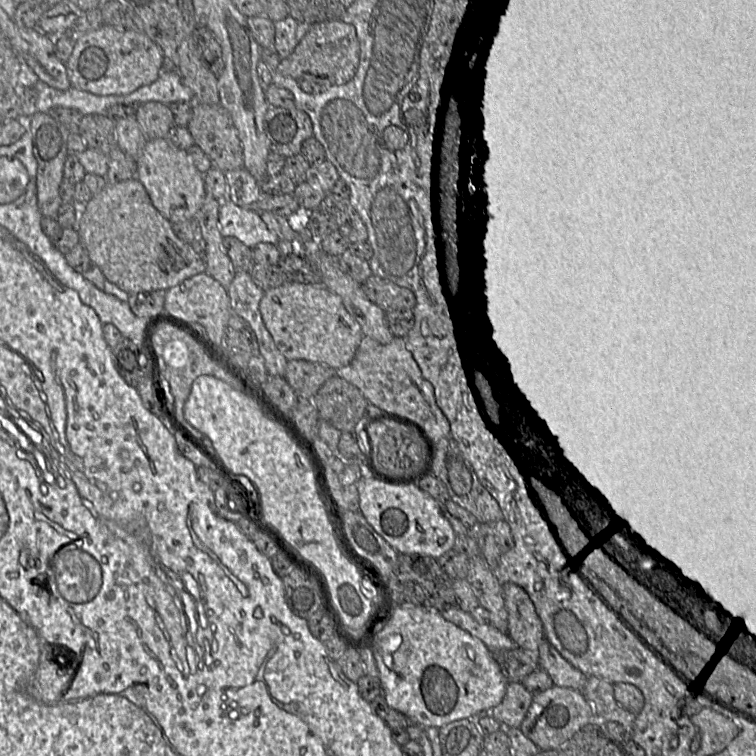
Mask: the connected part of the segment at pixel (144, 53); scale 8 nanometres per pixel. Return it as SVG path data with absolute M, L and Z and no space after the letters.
M106 24L94 31L76 34L66 69L71 86L99 96L128 95L152 84L164 69L161 48L143 32Z

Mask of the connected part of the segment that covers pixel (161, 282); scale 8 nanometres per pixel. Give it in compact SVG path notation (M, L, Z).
M136 177L107 183L101 192L93 195L86 204L77 232L91 263L101 269L108 281L128 294L167 290L189 277L206 272L204 258L194 251L191 243L184 242L174 233L172 223L154 207L145 187Z

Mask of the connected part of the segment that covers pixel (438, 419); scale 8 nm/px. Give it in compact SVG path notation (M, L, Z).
M364 336L352 361L335 374L356 386L367 401L381 410L406 416L420 424L436 443L450 439L448 420L438 407L432 385L422 376L404 338L382 344Z

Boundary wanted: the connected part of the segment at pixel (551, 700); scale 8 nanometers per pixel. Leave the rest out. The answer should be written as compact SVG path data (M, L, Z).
M552 686L533 696L527 714L519 727L540 751L557 749L565 745L581 728L597 720L594 707L582 690Z

